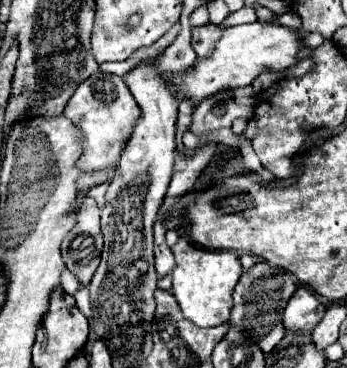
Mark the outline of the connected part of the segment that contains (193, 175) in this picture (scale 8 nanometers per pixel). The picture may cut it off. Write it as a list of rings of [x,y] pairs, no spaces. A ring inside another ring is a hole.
[[[204,144],[198,150],[194,150],[192,158],[186,158],[182,154],[176,154],[176,164],[174,164],[174,176],[168,186],[168,196],[170,198],[180,198],[188,192],[194,190],[196,180],[200,178],[202,170],[208,166],[212,156],[216,154],[218,146],[214,144]]]

